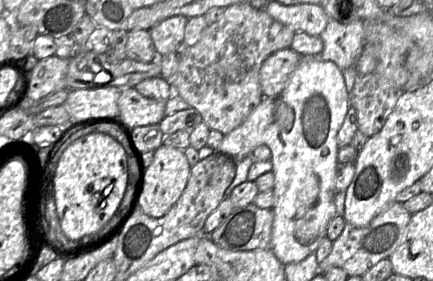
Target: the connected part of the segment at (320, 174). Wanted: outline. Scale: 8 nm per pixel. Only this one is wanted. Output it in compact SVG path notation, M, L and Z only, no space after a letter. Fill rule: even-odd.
M318 56L302 57L282 92L276 97L264 98L243 123L224 136L215 149L235 161L251 156L260 145L266 145L271 150L275 203L272 208L274 219L269 248L284 265L300 262L315 253L326 237L330 221L337 215L334 202L339 148L337 134L349 108L350 94L345 86L343 71L332 61L325 61ZM279 98L294 111L294 123L289 131L282 130L275 120L275 106Z

